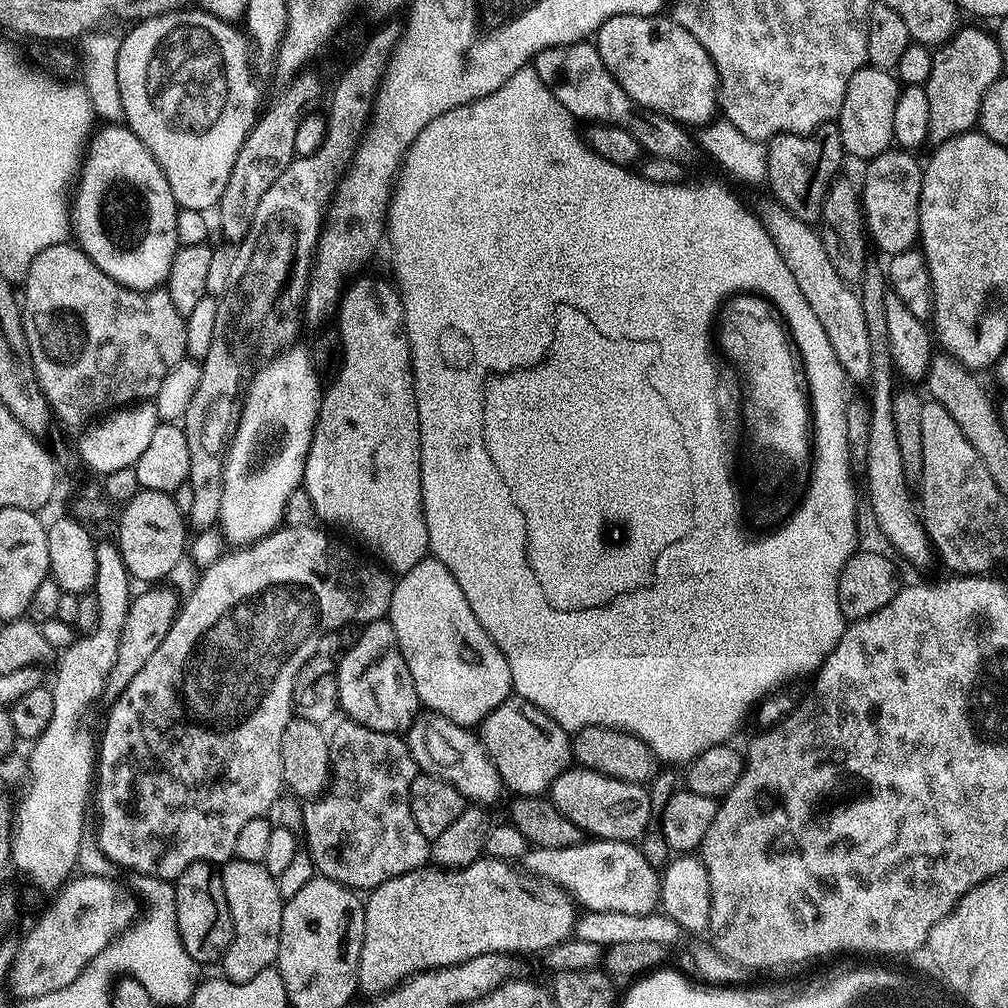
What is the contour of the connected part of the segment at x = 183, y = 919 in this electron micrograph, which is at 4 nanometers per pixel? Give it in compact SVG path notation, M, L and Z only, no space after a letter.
M206 860L191 861L180 876L176 877L176 925L186 946L186 954L197 965L203 966L217 959L231 939L231 920L226 906L226 894L220 891L217 873L212 872L213 865Z

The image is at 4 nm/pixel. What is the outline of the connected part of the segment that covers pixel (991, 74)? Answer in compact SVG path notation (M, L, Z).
M961 27L960 31L932 57L928 83L924 85L930 98L930 130L927 143L935 146L964 132L973 131L980 118L980 103L986 90L1000 79L1003 64L1000 43L991 31Z

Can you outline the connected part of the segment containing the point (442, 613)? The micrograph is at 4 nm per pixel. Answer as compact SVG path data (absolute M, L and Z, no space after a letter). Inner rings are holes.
M425 558L393 583L386 619L392 623L394 638L398 638L402 658L406 658L410 678L414 678L418 698L427 711L437 712L455 724L476 726L513 695L510 666L502 650L482 630L478 618L474 618L474 610L470 610L470 602L466 602L466 594L462 594L462 586L454 582L454 574L446 570L442 561Z

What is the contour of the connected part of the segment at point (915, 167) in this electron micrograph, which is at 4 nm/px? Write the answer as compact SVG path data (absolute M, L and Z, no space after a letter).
M889 150L867 161L862 184L862 207L871 241L887 254L907 252L920 235L920 199L924 173L911 151Z

